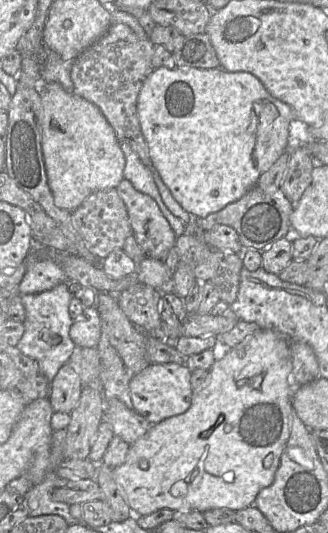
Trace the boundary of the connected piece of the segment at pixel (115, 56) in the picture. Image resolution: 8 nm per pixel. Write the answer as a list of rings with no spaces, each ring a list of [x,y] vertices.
[[[112,24],[108,32],[95,44],[86,49],[71,68],[73,94],[95,104],[114,129],[120,143],[128,143],[141,161],[149,167],[149,148],[141,135],[137,114],[137,100],[145,79],[153,72],[151,59],[155,45],[141,40],[125,24]]]

